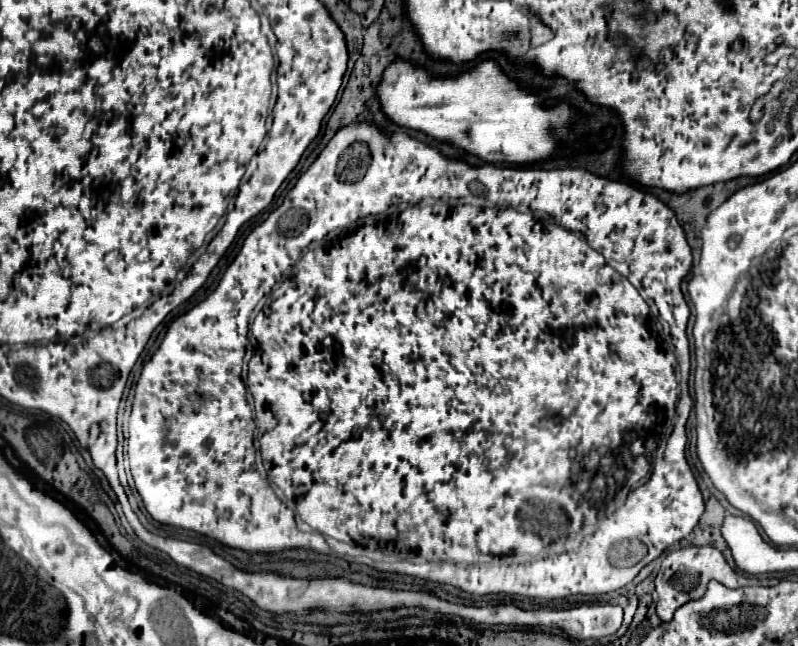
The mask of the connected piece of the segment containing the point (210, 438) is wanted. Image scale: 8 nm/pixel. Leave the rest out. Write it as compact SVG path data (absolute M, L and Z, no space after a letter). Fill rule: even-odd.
M355 120L353 124L341 128L329 140L329 144L317 156L317 160L309 166L309 170L291 188L291 192L287 194L285 202L277 210L273 210L269 214L269 218L263 224L259 224L245 238L241 252L235 256L233 264L227 268L227 272L221 278L219 286L205 298L205 302L197 304L193 310L189 310L185 316L177 318L169 326L169 330L167 330L167 334L165 334L159 350L145 364L145 368L143 368L143 372L139 376L139 382L135 386L135 398L133 398L131 418L129 418L129 438L127 442L127 457L129 466L131 466L131 476L135 480L135 488L137 488L139 496L143 498L145 510L151 514L153 520L157 520L161 524L167 524L167 526L175 526L175 528L183 528L183 530L193 530L197 534L203 534L203 536L209 536L209 538L217 540L223 546L237 548L237 550L243 550L243 552L249 552L249 554L275 554L275 552L303 548L303 550L311 550L315 554L334 555L349 562L371 566L371 568L375 568L379 572L395 572L395 574L415 576L415 578L421 578L421 580L427 580L427 582L451 584L455 588L461 588L463 592L477 594L477 596L485 596L485 594L519 594L519 596L529 596L529 598L555 600L555 598L565 598L565 596L573 596L573 594L599 596L599 594L615 592L615 590L623 588L625 584L629 584L639 574L639 570L643 566L647 566L649 562L653 562L655 558L659 558L663 554L663 550L667 550L669 546L673 546L679 540L687 538L691 534L691 530L697 526L697 522L703 516L703 512L705 512L703 494L701 494L701 490L697 486L697 480L695 480L695 476L693 476L693 472L689 468L689 462L685 458L685 446L687 446L685 424L687 424L689 412L693 408L693 400L691 400L691 394L689 394L691 350L689 350L689 338L687 338L687 322L689 322L691 310L689 310L689 306L687 306L687 302L685 302L685 298L681 294L681 282L691 272L691 268L693 268L693 254L691 254L691 248L687 244L687 238L685 238L685 232L683 232L681 224L677 222L677 218L669 210L669 206L663 204L659 198L655 198L651 192L637 190L637 188L633 188L633 186L629 186L625 182L607 180L607 178L595 176L595 174L591 174L587 170L581 170L581 168L569 168L569 170L567 168L565 170L553 168L553 170L543 170L543 168L501 168L501 166L493 166L493 164L485 164L485 166L475 168L475 166L469 166L463 160L445 158L441 154L441 150L437 150L437 148L433 148L429 144L423 144L423 142L419 142L419 140L415 140L415 138L403 134L403 132L385 134L371 120ZM631 274L637 274L637 280L643 284L643 288L649 288L649 296L655 300L661 318L669 322L675 350L673 350L671 344L665 342L663 334L657 328L653 328L651 308L641 298L639 290L629 282L627 276ZM265 294L267 294L267 302L261 308L261 312L257 314L255 322L251 324L251 336L255 340L253 356L251 356L251 360L245 360L249 368L249 382L251 382L251 396L253 396L253 402L255 402L254 407L254 405L247 404L247 389L243 380L241 380L241 366L243 366L245 346L247 346L249 316L251 316L255 304ZM189 394L209 394L209 396L213 396L213 400L211 402L189 402L189 400L185 400ZM663 436L670 436L667 441L667 448L665 448L663 464L655 466L653 472L651 472L651 462L655 460L655 452L657 452L659 440ZM649 472L651 472L651 482L647 482L647 486L639 486L639 490L633 488L629 492L629 496L623 502L619 502L619 506L615 506L615 508L611 506L611 504L615 504L615 494L619 494L623 490L623 486L637 484L639 478L643 478L643 474L649 474ZM577 536L581 536L579 538L581 542L579 542L579 548L577 548L575 554L571 554L571 552L569 554L551 554L549 552L555 542L563 544L565 540L573 540Z

